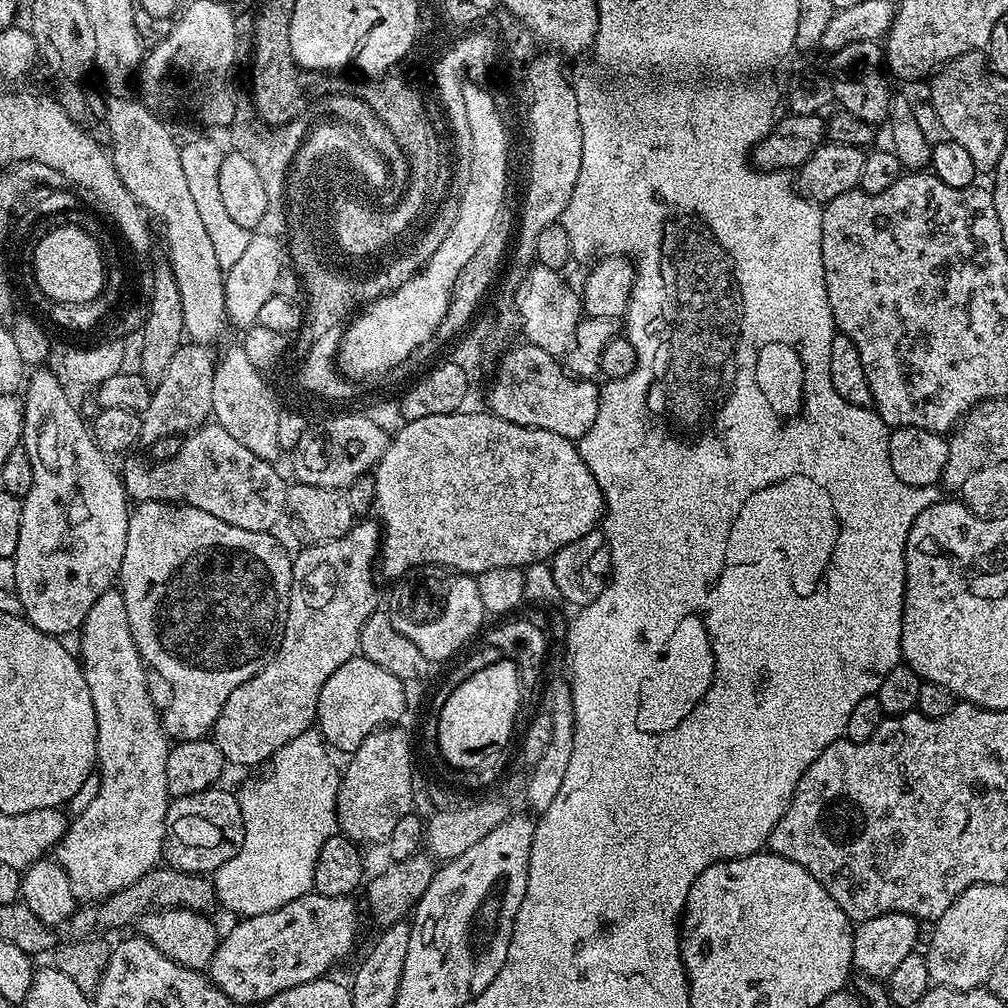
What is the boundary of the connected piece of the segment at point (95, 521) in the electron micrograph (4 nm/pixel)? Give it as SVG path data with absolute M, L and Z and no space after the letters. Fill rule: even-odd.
M44 370L33 371L36 373L27 377L22 392L22 447L26 454L30 454L30 464L34 466L34 486L30 486L30 494L22 498L22 530L18 534L18 550L12 560L16 575L15 593L24 607L24 619L38 630L61 638L75 633L83 625L90 606L94 606L100 595L117 583L122 554L126 554L130 497L124 491L121 473L112 469L108 461L111 459L92 437L89 421L80 417L75 402L68 397L65 381L52 372L40 371Z

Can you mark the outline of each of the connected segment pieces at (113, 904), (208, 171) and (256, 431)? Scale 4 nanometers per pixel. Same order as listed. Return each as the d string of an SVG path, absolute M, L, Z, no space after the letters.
M157 866L151 868L146 874L142 874L142 878L138 882L134 882L130 886L126 886L122 890L118 890L114 895L106 900L99 902L88 902L83 906L77 907L77 910L71 918L69 918L66 931L73 940L87 940L95 937L97 934L104 934L107 928L124 928L128 923L139 921L141 916L145 916L147 912L153 910L163 910L165 908L189 908L195 912L211 913L211 908L217 907L216 888L212 885L211 879L207 875L197 874L194 872L180 872L176 868L167 866Z
M192 140L180 149L182 170L186 174L190 194L198 206L198 215L202 217L202 222L206 226L206 234L210 234L210 243L214 246L214 254L218 254L221 268L227 270L245 253L250 232L230 219L230 213L222 203L222 193L218 191L218 169L222 167L222 158L225 154L225 149L220 149L220 144L216 140Z
M236 346L216 365L213 382L213 410L215 423L220 424L230 435L238 438L246 450L258 454L258 458L275 461L276 455L282 452L278 440L278 418L282 405L276 401L270 385L264 381L265 373L259 368L250 366L243 347Z

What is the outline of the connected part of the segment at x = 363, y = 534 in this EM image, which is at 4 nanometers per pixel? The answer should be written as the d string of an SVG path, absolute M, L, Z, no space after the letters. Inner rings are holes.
M353 523L342 538L309 543L292 562L284 637L270 662L226 698L211 739L232 764L271 761L282 746L316 724L318 694L326 678L360 650L362 626L377 611L376 576L382 547L379 523Z

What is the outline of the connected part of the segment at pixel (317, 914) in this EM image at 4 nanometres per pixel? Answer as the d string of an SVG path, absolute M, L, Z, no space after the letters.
M315 890L302 894L302 898L294 898L290 902L286 902L286 906L282 906L278 910L270 910L266 914L258 914L257 916L245 916L237 919L236 925L227 933L226 931L220 937L220 945L214 950L214 958L208 964L206 969L207 975L213 984L218 986L218 990L222 990L222 994L226 994L238 1006L244 1004L252 1004L258 1006L264 1000L274 998L274 994L282 994L282 990L290 990L294 986L302 986L311 980L318 980L329 975L328 972L335 966L339 960L344 960L352 952L352 947L356 944L356 931L360 928L360 912L356 909L355 899L352 896L327 896Z

